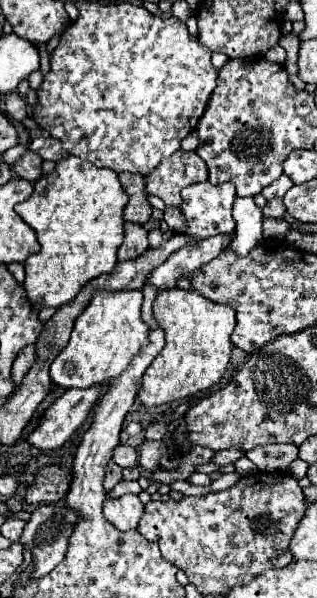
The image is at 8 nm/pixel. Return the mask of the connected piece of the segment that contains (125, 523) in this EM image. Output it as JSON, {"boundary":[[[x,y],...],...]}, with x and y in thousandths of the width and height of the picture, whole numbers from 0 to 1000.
{"boundary":[[[397,826],[379,833],[341,833],[328,839],[328,863],[372,886],[423,886],[454,860],[454,843],[429,826]]]}

